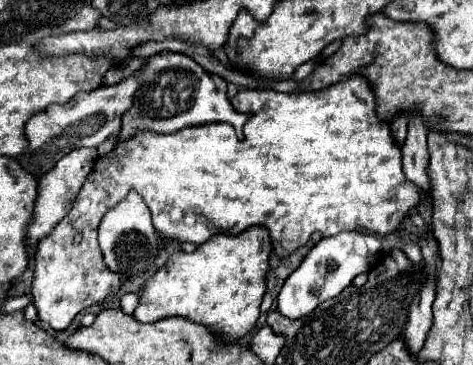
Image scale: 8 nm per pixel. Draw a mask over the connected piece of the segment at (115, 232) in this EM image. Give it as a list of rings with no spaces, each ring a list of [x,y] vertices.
[[[131,192],[125,200],[107,210],[99,224],[99,246],[103,250],[107,268],[125,274],[127,278],[143,274],[155,264],[159,254],[159,236],[151,224],[151,212],[139,194]]]

